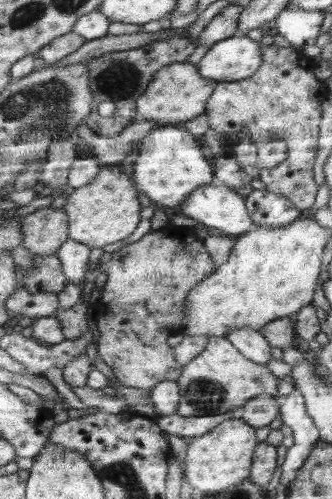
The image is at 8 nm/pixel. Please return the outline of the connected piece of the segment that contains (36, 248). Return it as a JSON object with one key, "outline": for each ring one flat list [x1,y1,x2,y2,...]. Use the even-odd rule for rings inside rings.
{"outline":[[50,207,40,208,21,219,24,234,21,243,32,255,56,255,68,239,67,212]]}

